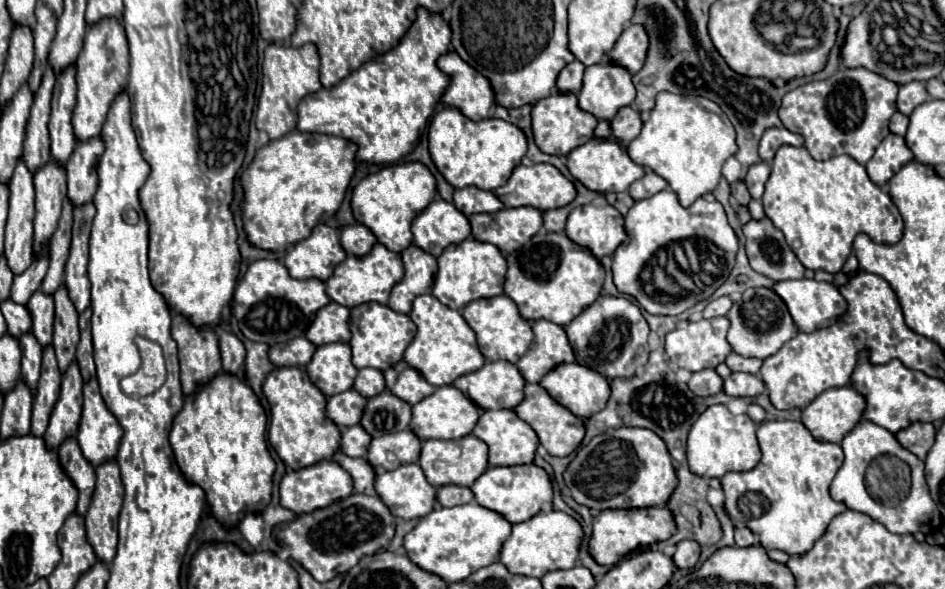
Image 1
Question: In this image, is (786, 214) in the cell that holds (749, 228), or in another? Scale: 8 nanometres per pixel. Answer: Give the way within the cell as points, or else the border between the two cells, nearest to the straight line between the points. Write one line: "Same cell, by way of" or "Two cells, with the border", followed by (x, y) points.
Two cells, with the border (765, 216), (768, 216), (772, 223), (782, 231), (788, 245), (796, 253), (796, 257), (806, 269)

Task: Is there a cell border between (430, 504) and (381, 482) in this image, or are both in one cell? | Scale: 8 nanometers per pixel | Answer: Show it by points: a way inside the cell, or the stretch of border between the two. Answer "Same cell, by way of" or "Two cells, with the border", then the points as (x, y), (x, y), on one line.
Same cell, by way of (428, 500)

